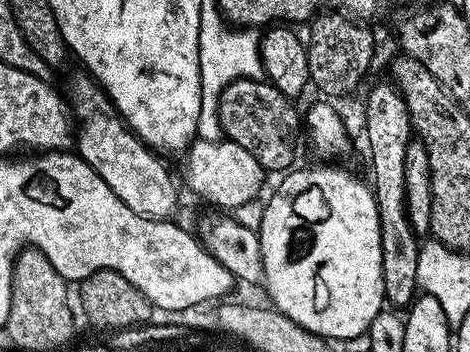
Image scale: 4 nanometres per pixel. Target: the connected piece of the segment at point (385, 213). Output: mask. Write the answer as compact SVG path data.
M382 82L370 90L366 98L366 146L370 149L370 178L380 216L380 246L382 248L382 279L384 299L394 306L409 307L419 293L416 280L419 235L414 233L406 211L406 181L404 160L412 145L408 108L397 86Z

